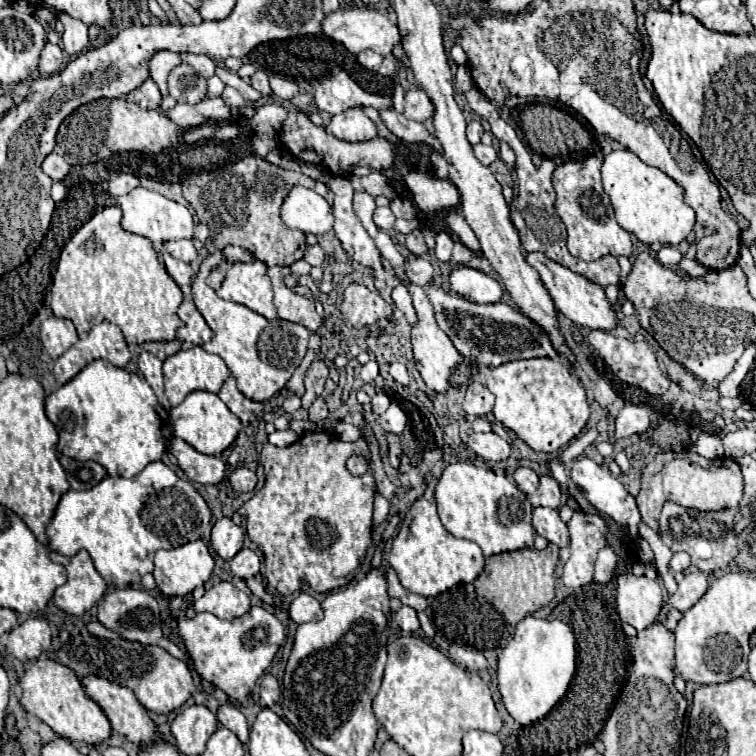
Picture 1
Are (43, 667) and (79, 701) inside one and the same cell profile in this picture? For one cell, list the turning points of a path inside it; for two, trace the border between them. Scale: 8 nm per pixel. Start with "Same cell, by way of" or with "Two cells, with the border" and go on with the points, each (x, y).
Same cell, by way of (59, 694)

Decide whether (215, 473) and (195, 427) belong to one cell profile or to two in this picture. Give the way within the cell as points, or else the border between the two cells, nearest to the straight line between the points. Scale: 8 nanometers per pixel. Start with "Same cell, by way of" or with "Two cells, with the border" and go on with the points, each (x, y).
Two cells, with the border (175, 437), (184, 439), (184, 441), (186, 441), (188, 445), (194, 447), (196, 451), (204, 453), (204, 455), (219, 456)

